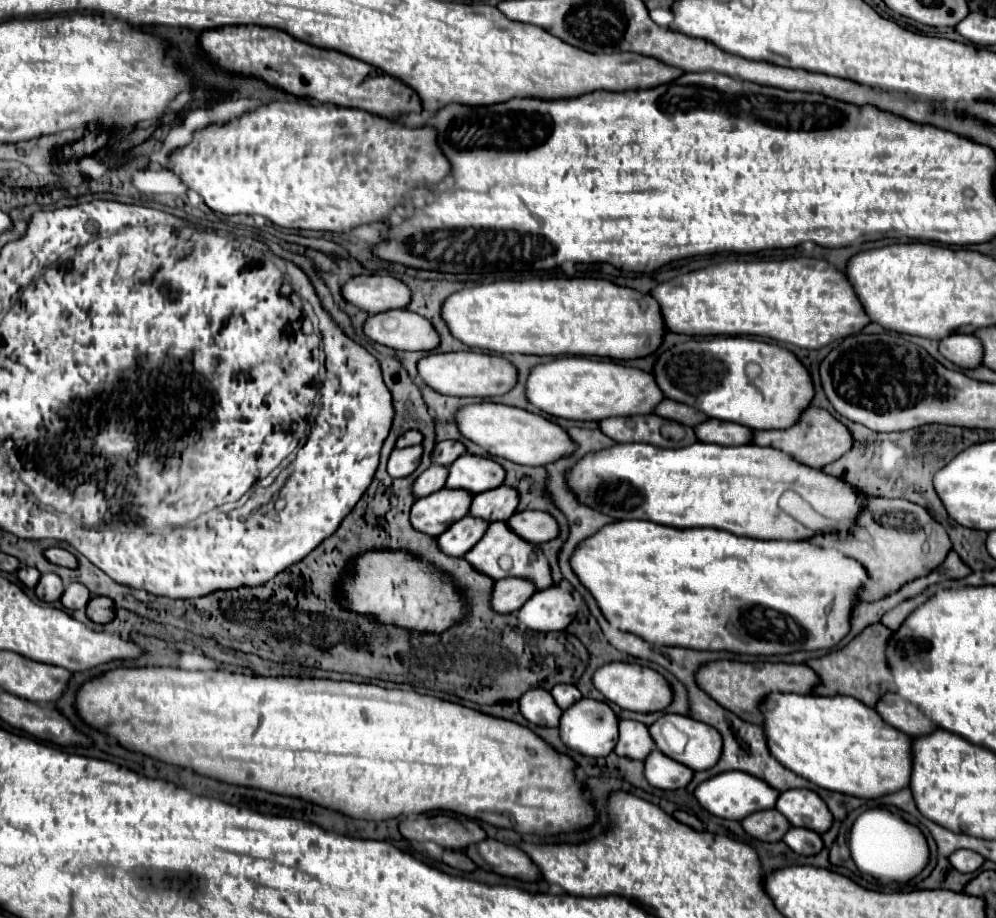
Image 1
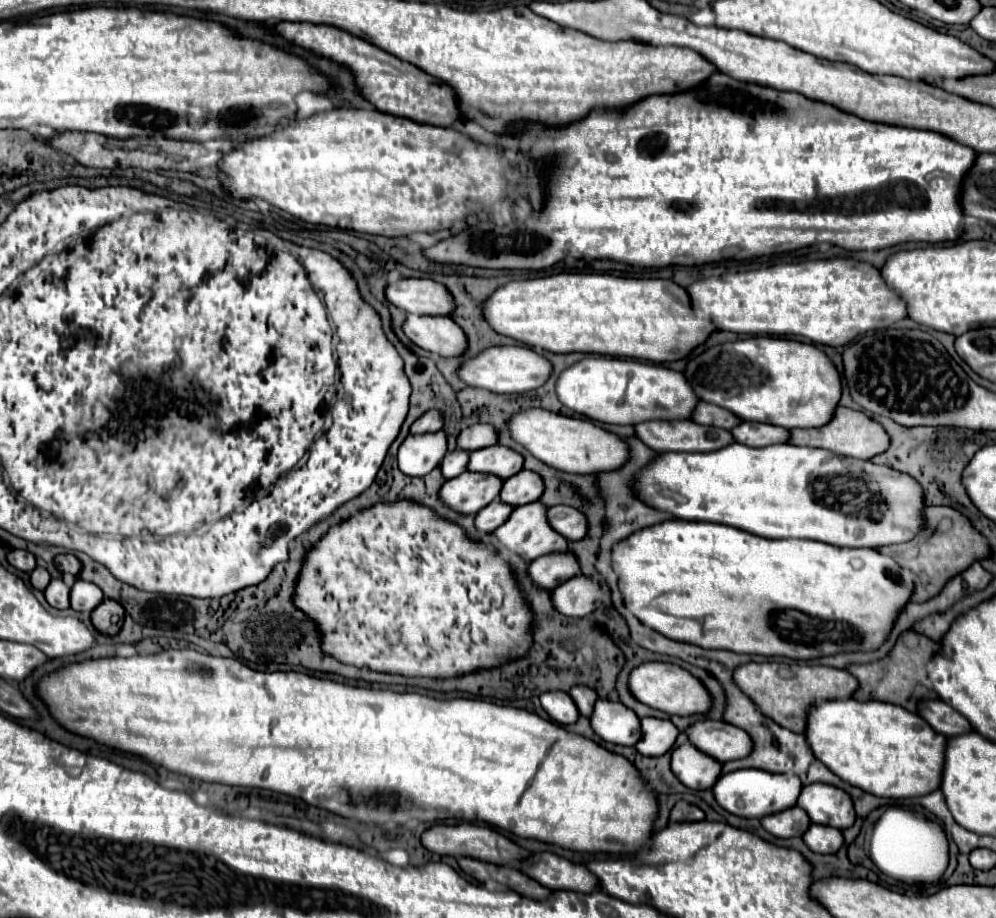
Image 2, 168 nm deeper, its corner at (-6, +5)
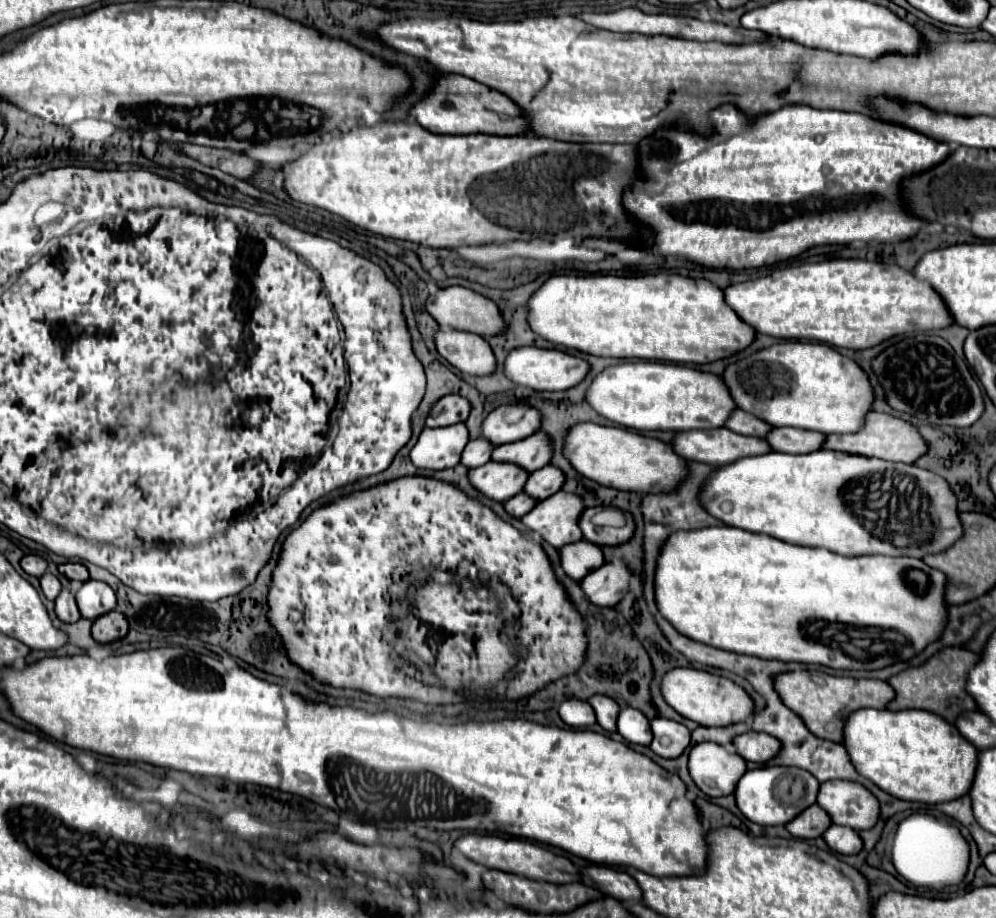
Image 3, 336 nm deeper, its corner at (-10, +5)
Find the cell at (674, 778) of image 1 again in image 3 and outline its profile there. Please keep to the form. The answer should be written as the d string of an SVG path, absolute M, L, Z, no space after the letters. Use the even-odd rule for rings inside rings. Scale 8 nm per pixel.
M702 742L702 744L698 744L698 746L694 746L690 750L688 770L690 770L690 776L694 778L696 786L704 794L708 794L712 798L718 798L718 796L728 796L728 794L732 794L736 790L738 780L746 772L746 760L742 760L738 754L728 752L724 746L720 746L716 742Z

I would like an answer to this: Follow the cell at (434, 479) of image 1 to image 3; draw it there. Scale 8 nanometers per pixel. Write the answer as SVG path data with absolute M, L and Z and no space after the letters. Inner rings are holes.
M476 438L476 440L470 440L462 452L462 462L464 466L468 468L478 468L486 462L490 462L490 456L492 456L492 450L494 450L494 444L490 444L486 438Z

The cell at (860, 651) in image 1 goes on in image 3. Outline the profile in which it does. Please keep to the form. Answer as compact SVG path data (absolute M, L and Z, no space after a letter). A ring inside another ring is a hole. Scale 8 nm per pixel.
M946 648L940 652L940 656L934 656L924 666L908 668L892 676L888 684L892 684L892 688L896 690L896 700L890 702L888 710L928 710L946 718L950 724L954 724L956 718L962 714L962 710L964 712L978 710L978 704L966 692L968 676L974 664L978 664L978 660L980 660L980 654L974 654L966 648ZM954 698L956 698L956 704L950 704Z

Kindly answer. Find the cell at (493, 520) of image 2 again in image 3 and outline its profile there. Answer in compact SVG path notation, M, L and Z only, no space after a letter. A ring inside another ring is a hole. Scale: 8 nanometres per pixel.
M520 492L520 494L516 494L512 500L506 502L506 510L508 510L508 514L512 514L512 516L516 516L516 518L522 518L522 516L528 514L536 504L538 504L536 498L528 496L526 492Z

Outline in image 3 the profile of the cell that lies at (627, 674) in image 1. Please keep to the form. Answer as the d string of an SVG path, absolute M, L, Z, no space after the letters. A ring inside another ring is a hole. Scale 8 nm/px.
M674 668L662 680L662 694L666 702L684 718L702 726L730 726L754 716L754 700L750 694L728 678L696 668Z

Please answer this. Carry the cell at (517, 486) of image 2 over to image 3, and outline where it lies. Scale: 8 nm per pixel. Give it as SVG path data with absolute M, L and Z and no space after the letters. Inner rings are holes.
M552 464L536 470L530 474L524 492L534 496L536 500L544 500L552 494L556 494L564 486L564 472Z

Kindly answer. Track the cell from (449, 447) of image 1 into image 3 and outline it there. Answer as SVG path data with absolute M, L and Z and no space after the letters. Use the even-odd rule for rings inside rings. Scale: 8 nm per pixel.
M502 404L494 412L488 414L488 418L482 424L482 436L490 440L492 444L508 444L518 442L534 432L538 432L542 426L542 412L530 406L508 406Z

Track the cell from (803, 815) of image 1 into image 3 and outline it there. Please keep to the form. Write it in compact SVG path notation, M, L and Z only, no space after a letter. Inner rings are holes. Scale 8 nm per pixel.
M830 780L820 786L818 804L830 814L838 826L848 826L858 832L870 830L880 818L878 798L858 782Z

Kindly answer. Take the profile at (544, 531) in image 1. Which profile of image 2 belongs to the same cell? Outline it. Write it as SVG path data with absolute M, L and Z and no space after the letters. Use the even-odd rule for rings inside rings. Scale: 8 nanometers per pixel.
M548 506L546 518L548 524L570 542L580 540L586 534L586 518L572 506Z

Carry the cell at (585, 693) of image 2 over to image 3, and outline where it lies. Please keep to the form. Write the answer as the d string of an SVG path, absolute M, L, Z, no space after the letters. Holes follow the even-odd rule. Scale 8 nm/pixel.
M596 694L596 698L590 698L588 702L596 712L598 724L608 732L616 732L616 718L620 714L620 706L612 698L600 694Z

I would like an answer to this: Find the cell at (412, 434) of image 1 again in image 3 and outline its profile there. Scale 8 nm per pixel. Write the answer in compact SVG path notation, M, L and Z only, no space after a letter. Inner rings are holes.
M450 394L434 404L426 420L426 426L438 428L438 426L452 426L458 422L466 422L468 414L470 414L470 402L458 394Z

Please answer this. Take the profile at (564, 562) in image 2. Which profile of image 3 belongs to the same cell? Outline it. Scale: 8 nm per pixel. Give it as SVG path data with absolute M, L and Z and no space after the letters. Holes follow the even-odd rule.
M588 540L560 548L560 558L564 572L574 580L582 580L586 574L590 574L590 570L596 570L604 564L602 548Z

